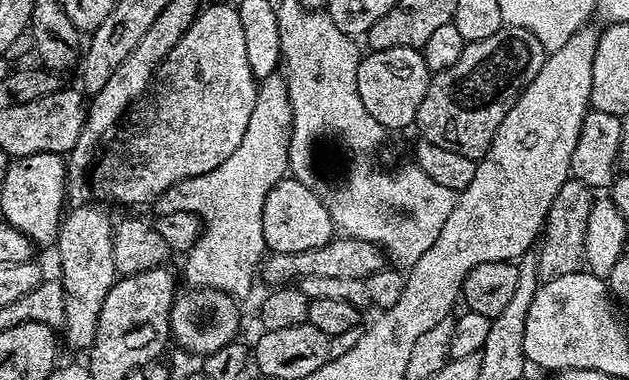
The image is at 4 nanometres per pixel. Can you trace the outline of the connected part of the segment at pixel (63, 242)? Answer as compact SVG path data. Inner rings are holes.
M78 207L65 214L58 228L58 263L62 266L60 282L66 296L64 332L76 350L85 352L94 344L96 325L104 305L104 297L119 278L116 261L112 261L112 241L115 224L98 207Z

